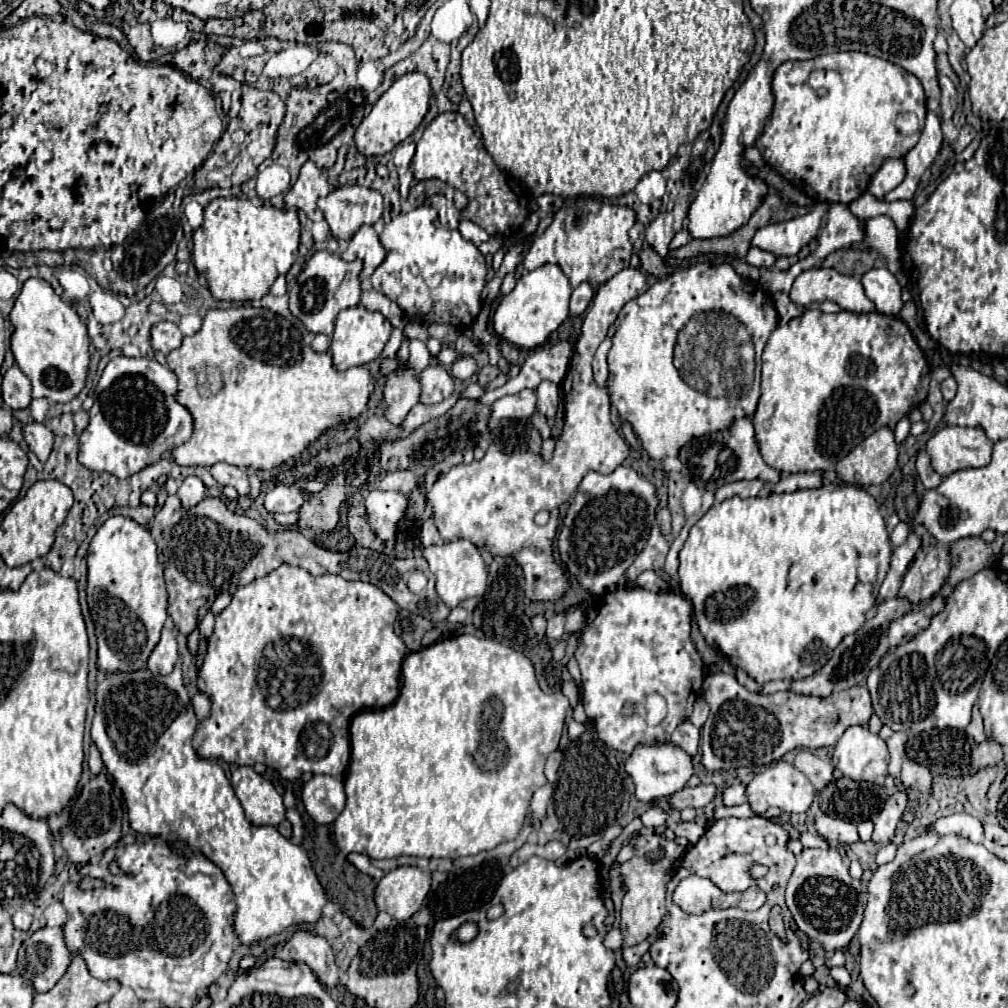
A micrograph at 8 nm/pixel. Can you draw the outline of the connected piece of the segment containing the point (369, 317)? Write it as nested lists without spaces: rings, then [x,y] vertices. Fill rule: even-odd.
[[[362,305],[342,309],[336,317],[336,329],[334,329],[332,343],[330,343],[334,367],[338,371],[344,371],[344,369],[366,365],[366,363],[378,359],[388,337],[390,337],[390,333],[392,333],[392,325],[382,313],[378,313],[378,311],[372,313],[372,311],[364,309]]]

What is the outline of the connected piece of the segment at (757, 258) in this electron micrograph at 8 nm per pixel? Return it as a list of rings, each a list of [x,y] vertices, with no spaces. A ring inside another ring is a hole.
[[[750,247],[748,255],[746,255],[746,263],[758,267],[758,269],[768,269],[772,267],[776,261],[776,255],[772,255],[770,251],[764,251],[764,249],[756,249],[756,247]]]

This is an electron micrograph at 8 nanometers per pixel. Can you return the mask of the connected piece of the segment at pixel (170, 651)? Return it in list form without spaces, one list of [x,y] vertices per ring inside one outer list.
[[[168,619],[164,623],[164,629],[162,629],[162,637],[158,641],[158,645],[154,647],[154,651],[150,653],[148,657],[148,669],[152,673],[158,673],[158,675],[168,675],[174,667],[174,663],[178,661],[178,649],[176,649],[176,637],[174,637],[174,627],[172,627],[172,621]]]

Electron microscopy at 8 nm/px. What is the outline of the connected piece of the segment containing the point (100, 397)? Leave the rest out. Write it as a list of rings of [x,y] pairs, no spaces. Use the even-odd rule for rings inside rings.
[[[114,357],[102,371],[102,377],[92,393],[94,405],[90,409],[90,423],[80,435],[80,453],[78,459],[84,467],[92,471],[106,471],[116,475],[118,479],[128,479],[144,467],[160,461],[170,455],[172,449],[182,445],[192,435],[192,415],[190,411],[176,401],[178,393],[178,377],[170,367],[160,365],[148,357]]]

